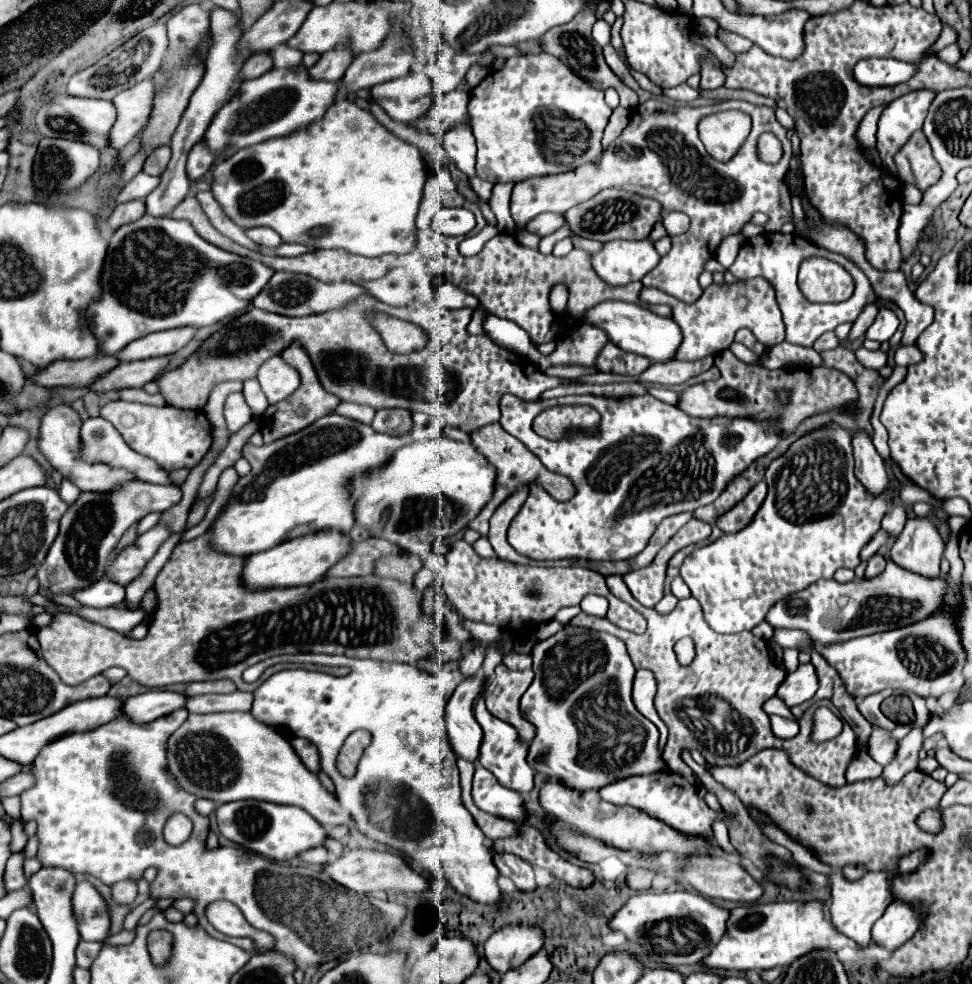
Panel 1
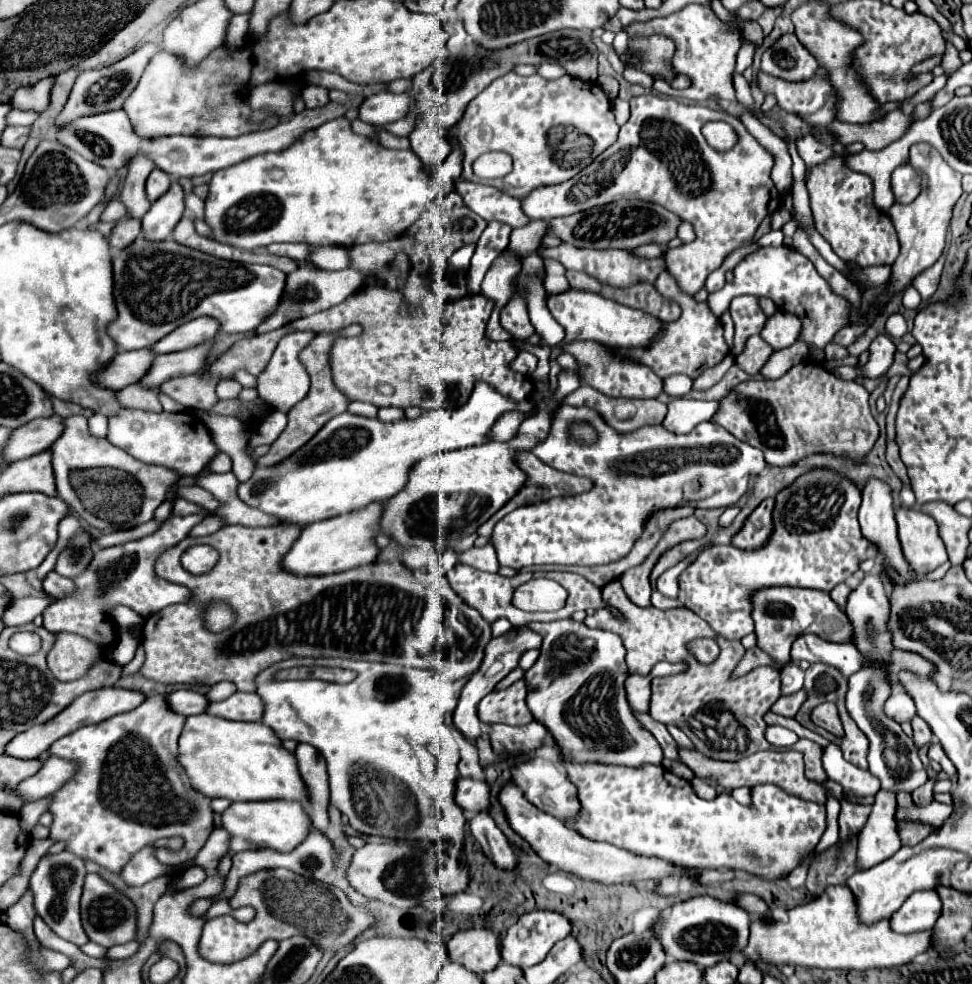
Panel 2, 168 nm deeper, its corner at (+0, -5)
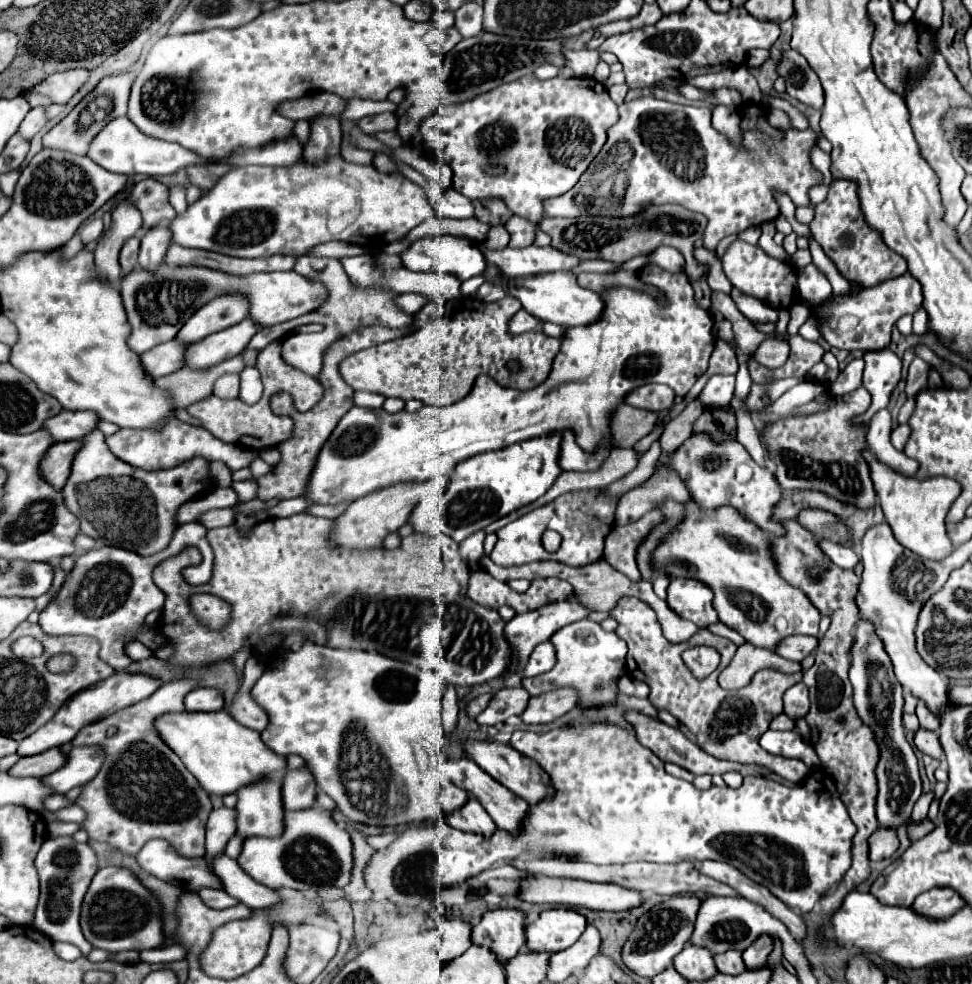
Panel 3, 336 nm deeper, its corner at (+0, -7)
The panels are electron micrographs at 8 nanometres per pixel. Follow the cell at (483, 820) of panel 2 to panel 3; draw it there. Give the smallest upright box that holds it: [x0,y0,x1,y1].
[445,797,497,835]

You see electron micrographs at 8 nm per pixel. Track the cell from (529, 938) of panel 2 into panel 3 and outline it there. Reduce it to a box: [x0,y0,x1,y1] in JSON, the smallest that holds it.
[527,909,587,951]

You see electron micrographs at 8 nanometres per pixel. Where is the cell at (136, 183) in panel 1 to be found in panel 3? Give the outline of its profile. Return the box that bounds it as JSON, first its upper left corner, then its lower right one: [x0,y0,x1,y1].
[79,219,103,245]

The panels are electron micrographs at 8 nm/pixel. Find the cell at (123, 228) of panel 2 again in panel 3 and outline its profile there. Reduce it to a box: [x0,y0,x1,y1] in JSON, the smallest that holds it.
[119,237,139,275]

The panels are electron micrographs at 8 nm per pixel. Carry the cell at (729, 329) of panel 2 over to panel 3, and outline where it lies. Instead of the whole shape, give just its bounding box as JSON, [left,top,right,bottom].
[699,375,735,407]

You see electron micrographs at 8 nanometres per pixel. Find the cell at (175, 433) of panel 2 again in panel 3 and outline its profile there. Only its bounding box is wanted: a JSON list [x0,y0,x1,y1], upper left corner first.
[105,417,257,471]

